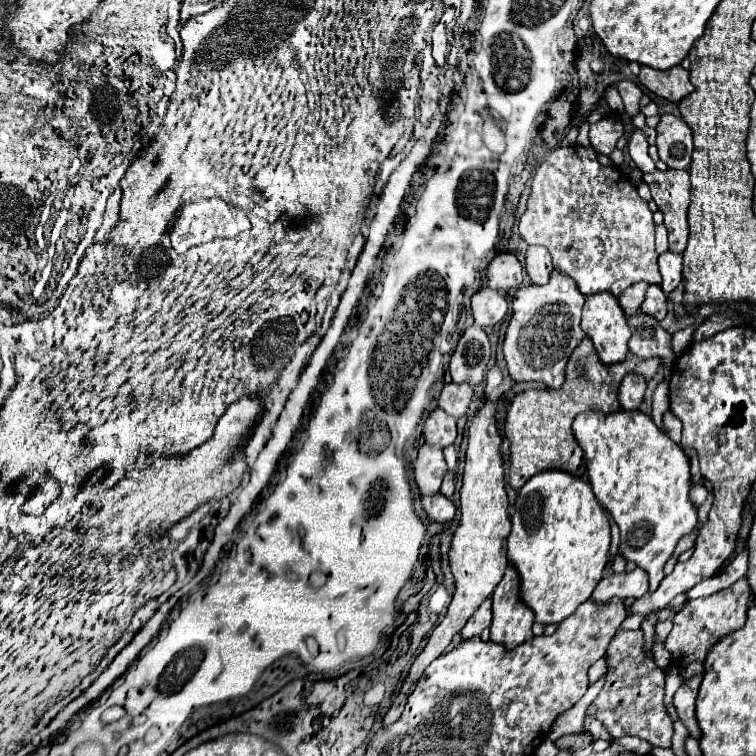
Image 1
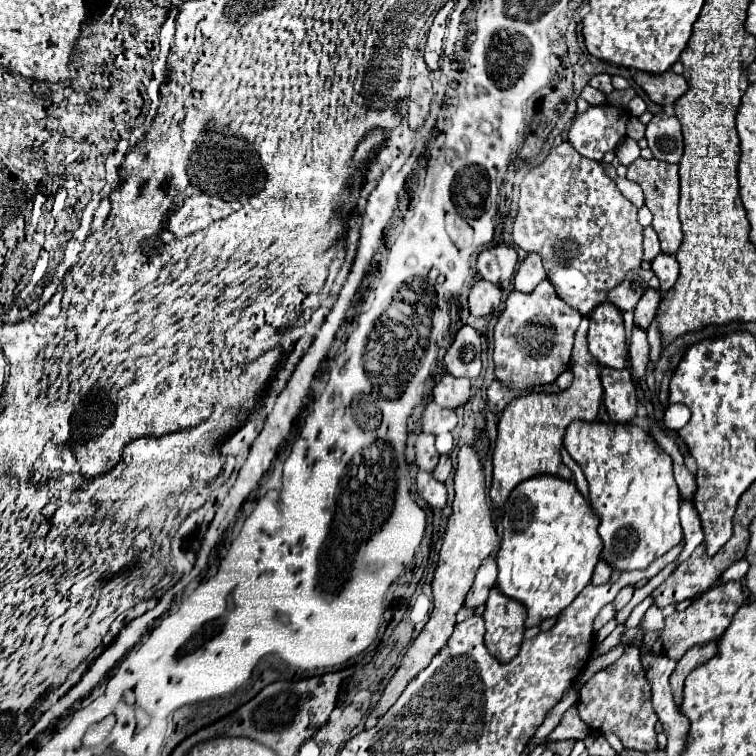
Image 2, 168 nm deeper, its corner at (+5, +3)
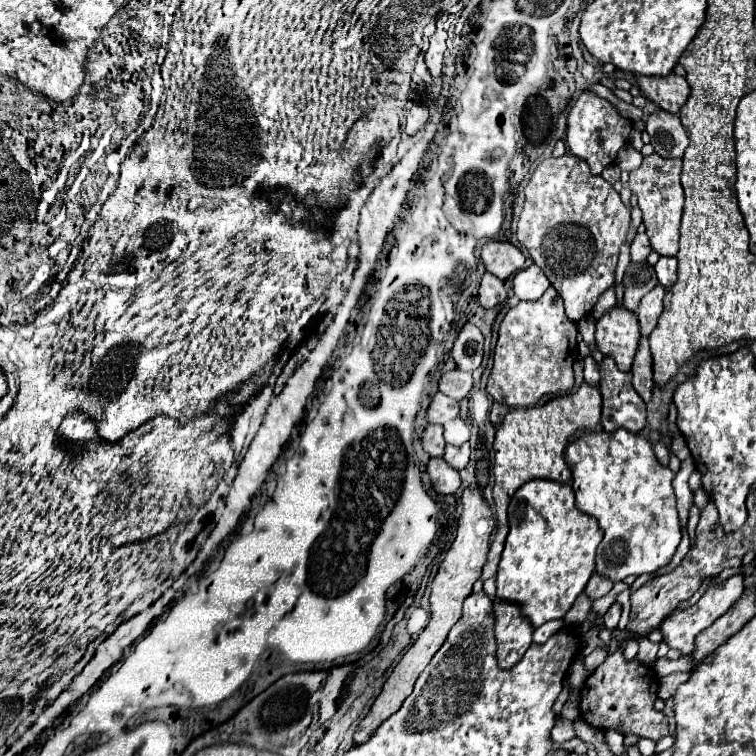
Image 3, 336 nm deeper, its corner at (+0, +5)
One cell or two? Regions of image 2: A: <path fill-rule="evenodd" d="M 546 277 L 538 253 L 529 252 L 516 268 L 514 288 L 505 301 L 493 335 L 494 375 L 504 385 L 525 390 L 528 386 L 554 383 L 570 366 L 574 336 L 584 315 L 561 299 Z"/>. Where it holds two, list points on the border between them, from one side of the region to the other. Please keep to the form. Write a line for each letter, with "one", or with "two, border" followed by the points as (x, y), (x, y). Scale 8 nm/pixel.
A: two, border (545, 279), (529, 292), (514, 289)

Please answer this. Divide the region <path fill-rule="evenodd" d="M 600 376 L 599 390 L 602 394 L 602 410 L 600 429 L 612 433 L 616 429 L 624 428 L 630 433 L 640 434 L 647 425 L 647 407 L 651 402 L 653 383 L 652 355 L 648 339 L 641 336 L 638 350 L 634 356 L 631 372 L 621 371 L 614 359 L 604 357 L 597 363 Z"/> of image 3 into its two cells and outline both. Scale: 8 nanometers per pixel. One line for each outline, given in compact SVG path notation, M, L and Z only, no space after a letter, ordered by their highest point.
M644 336L640 338L638 350L632 362L631 385L634 386L634 390L645 401L645 404L651 402L655 383L653 383L650 346L648 339Z
M604 357L597 363L600 376L599 390L602 394L602 410L600 429L612 433L616 429L624 428L630 433L640 434L647 425L647 407L634 386L631 385L631 372L621 371L614 359Z

